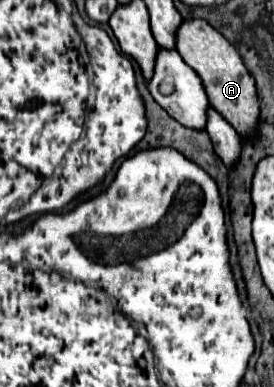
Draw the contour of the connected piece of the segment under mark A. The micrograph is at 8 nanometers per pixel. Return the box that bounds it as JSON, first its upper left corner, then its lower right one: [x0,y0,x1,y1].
[176,19,258,133]

